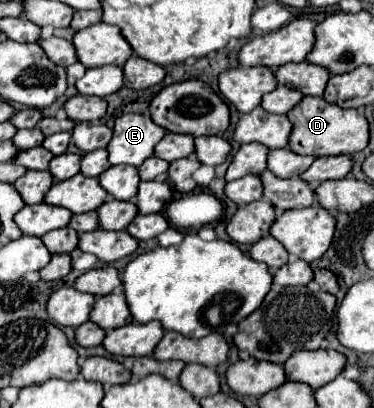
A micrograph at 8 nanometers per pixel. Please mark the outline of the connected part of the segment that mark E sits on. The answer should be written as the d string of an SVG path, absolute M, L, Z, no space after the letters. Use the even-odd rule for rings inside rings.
M149 111L129 113L116 118L114 136L108 144L110 164L140 166L154 154L154 146L164 138L166 130L150 120Z

